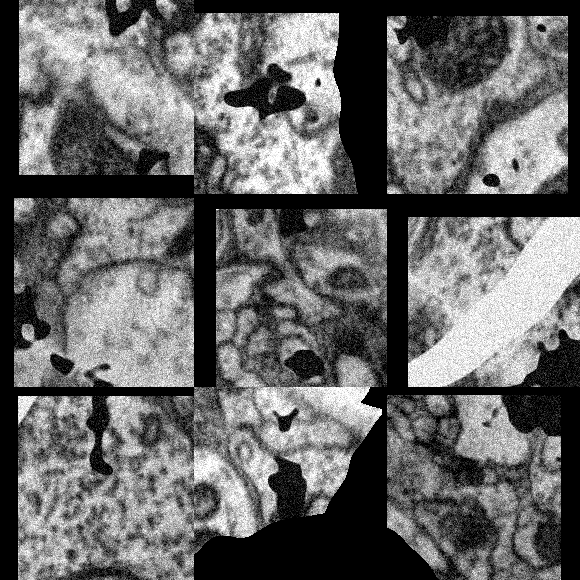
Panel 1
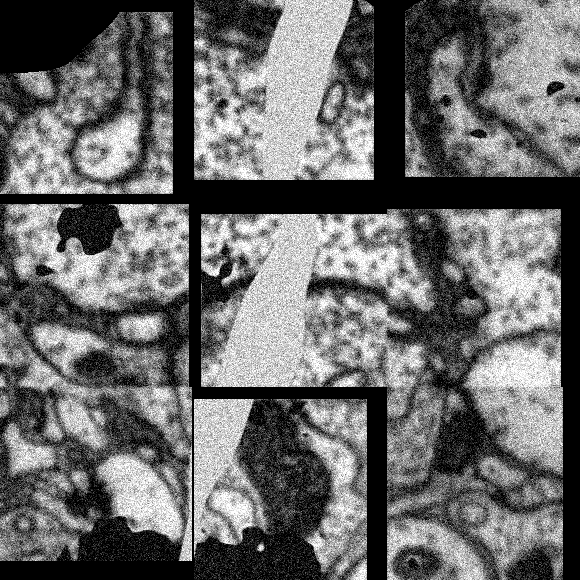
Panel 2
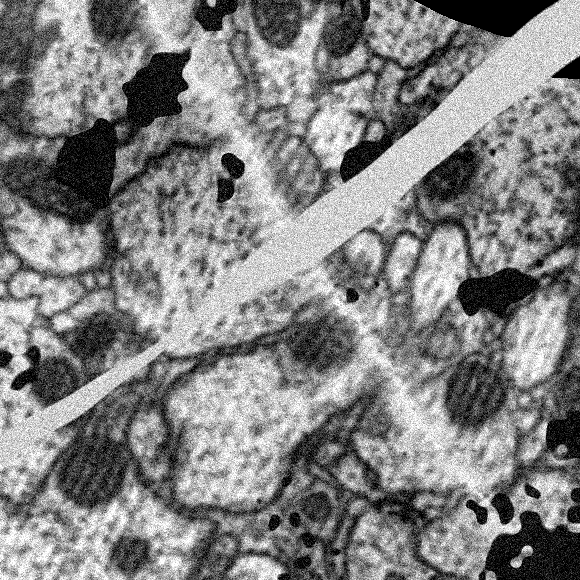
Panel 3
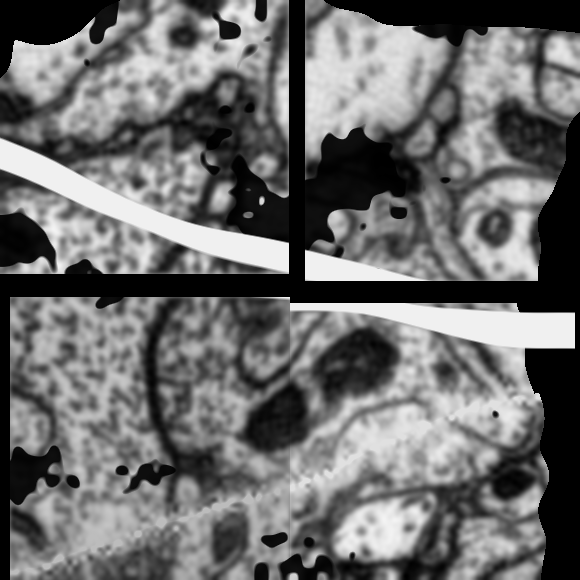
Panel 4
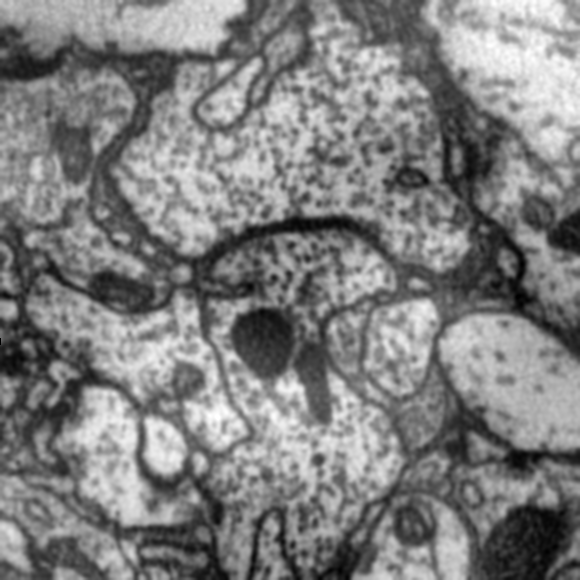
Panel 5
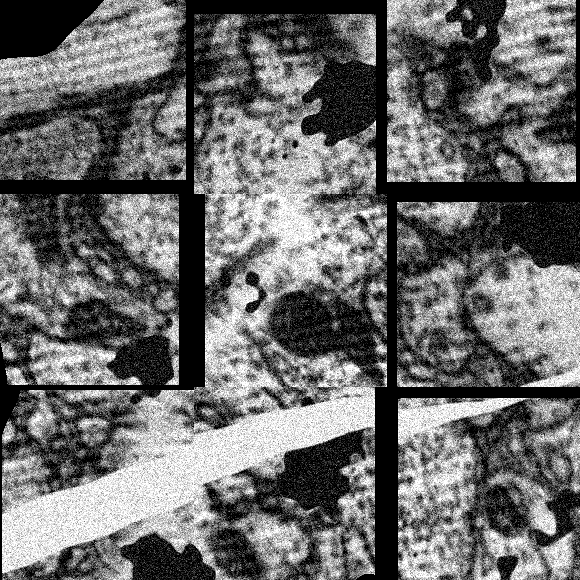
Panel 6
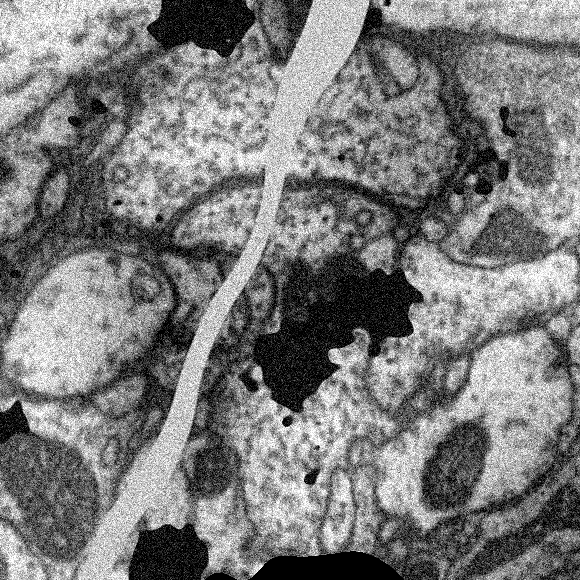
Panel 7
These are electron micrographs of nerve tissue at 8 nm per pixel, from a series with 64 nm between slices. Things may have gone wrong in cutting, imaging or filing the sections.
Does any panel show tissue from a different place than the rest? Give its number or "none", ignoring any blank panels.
3

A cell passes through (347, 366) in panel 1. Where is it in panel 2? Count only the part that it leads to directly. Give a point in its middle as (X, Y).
(148, 451)

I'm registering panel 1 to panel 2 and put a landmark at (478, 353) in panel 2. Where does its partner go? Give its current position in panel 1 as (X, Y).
(76, 276)

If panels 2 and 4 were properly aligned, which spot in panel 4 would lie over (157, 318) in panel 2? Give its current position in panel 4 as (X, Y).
(181, 464)

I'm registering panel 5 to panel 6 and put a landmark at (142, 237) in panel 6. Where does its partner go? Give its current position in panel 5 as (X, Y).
(170, 210)

